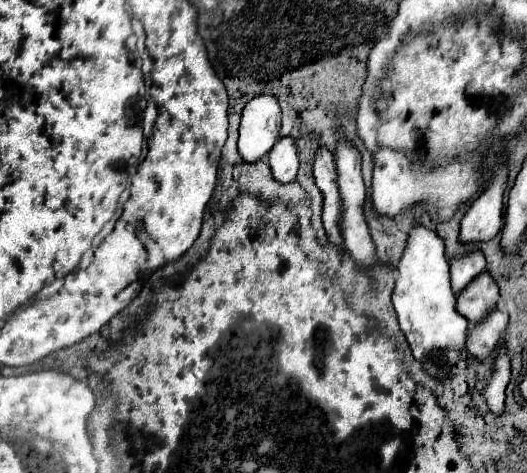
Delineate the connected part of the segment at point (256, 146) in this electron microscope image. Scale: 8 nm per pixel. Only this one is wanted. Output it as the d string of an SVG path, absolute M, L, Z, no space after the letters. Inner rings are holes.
M257 96L245 108L239 126L239 156L243 162L261 160L279 140L281 108L273 96Z

